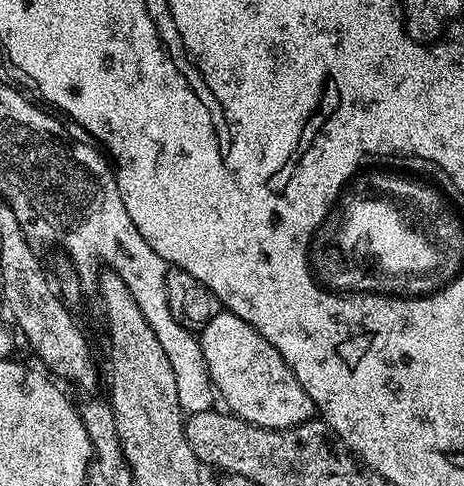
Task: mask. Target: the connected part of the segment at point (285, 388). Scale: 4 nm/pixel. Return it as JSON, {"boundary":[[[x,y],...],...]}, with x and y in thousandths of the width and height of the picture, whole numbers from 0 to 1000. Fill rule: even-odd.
{"boundary":[[[491,642],[466,646],[429,683],[429,702],[438,741],[446,741],[450,782],[461,805],[487,827],[491,850],[506,852],[528,868],[565,877],[578,885],[627,885],[631,879],[668,866],[677,858],[679,837],[670,815],[653,807],[644,782],[619,757],[619,749],[601,733],[601,724],[532,658]]]}

